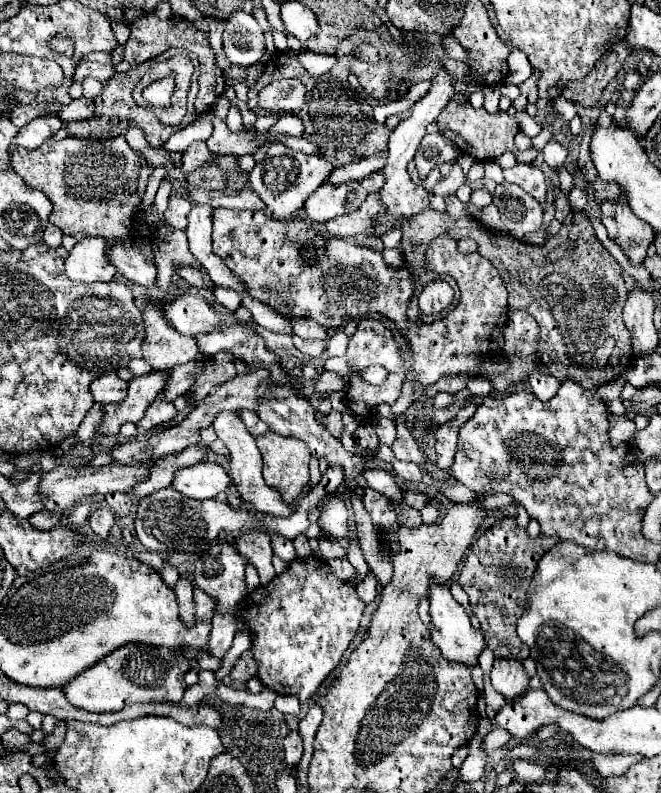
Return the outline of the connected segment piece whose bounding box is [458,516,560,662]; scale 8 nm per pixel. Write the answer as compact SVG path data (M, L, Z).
M508 516L494 522L494 526L486 530L472 544L458 580L470 598L472 612L482 624L482 634L486 636L486 648L490 648L496 658L518 660L518 662L528 658L530 650L518 638L516 622L524 612L526 590L530 586L540 556L546 554L558 542L560 538L528 536L526 530L516 524L516 518Z

